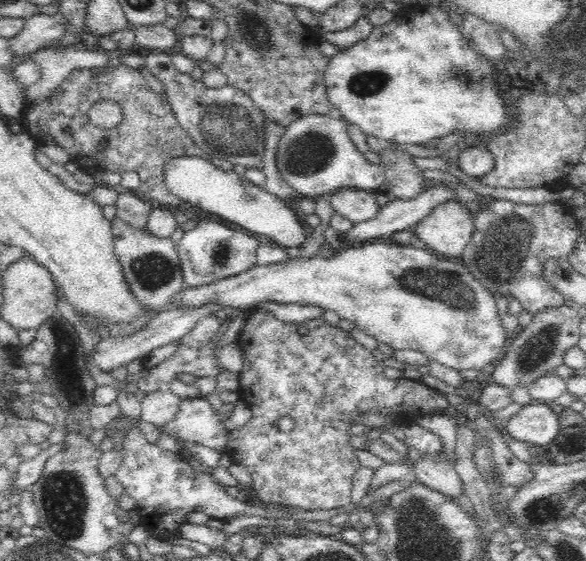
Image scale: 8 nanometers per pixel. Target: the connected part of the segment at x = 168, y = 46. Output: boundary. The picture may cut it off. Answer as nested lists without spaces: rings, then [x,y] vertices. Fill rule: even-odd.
[[[164,23],[151,26],[129,24],[127,28],[135,33],[135,44],[152,52],[172,53],[179,45],[180,35],[178,32],[171,30]]]

